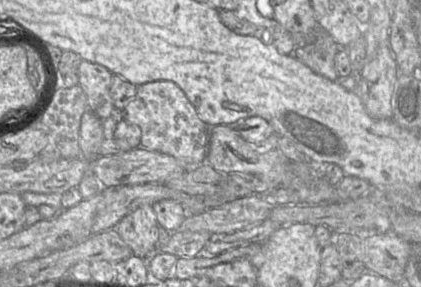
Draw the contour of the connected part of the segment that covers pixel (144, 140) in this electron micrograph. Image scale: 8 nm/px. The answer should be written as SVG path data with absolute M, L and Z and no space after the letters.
M158 80L137 86L134 98L122 110L123 119L141 129L140 146L168 154L188 165L206 161L210 126L203 122L184 92L172 81Z

